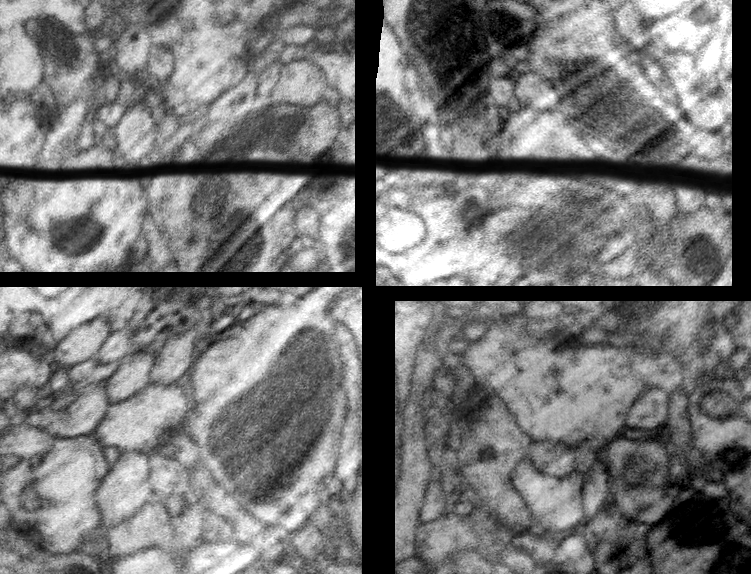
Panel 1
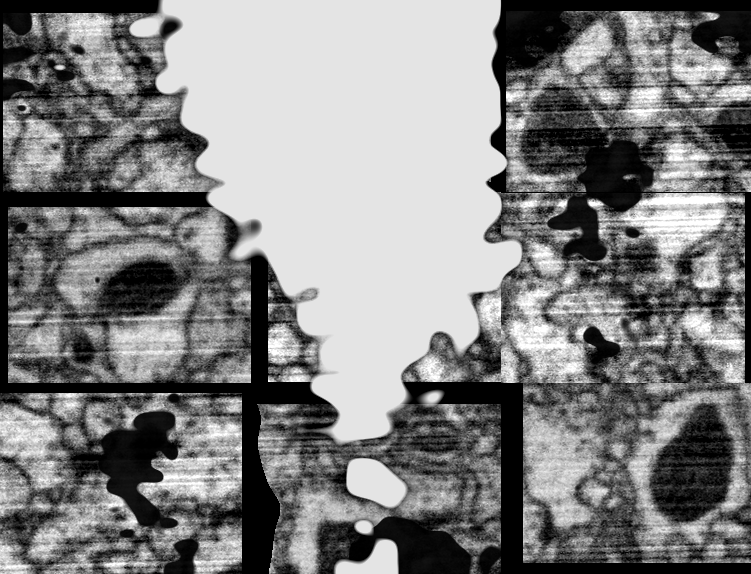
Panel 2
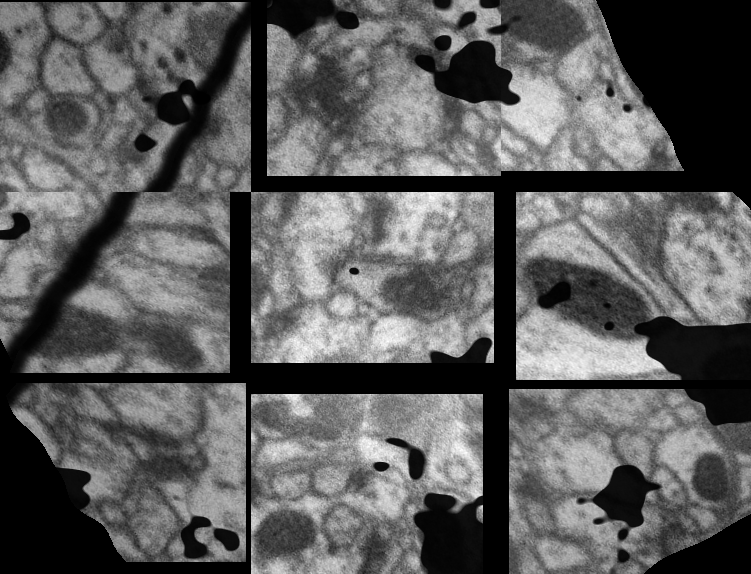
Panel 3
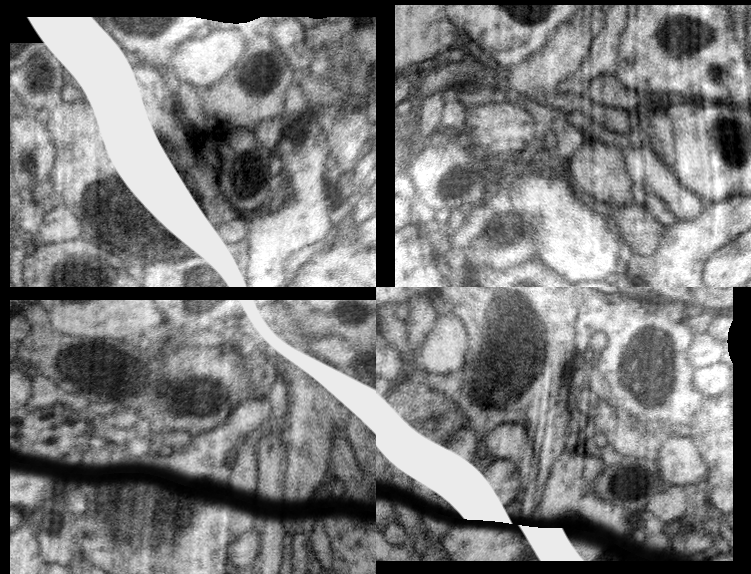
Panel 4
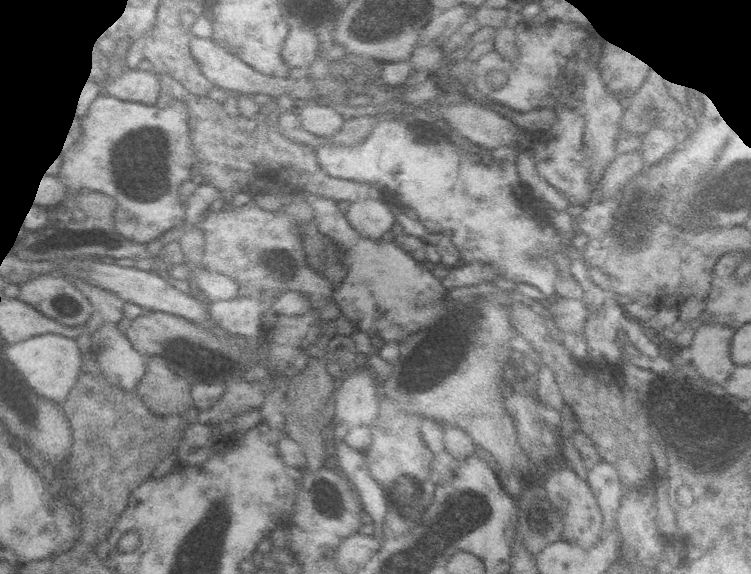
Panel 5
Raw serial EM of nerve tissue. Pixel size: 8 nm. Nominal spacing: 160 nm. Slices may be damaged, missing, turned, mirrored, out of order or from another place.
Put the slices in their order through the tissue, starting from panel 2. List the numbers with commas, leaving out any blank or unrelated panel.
2, 3, 4, 1, 5

